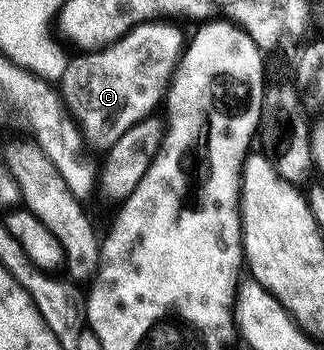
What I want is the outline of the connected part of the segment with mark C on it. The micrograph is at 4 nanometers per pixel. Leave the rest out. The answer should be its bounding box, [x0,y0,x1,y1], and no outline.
[58,21,186,151]

